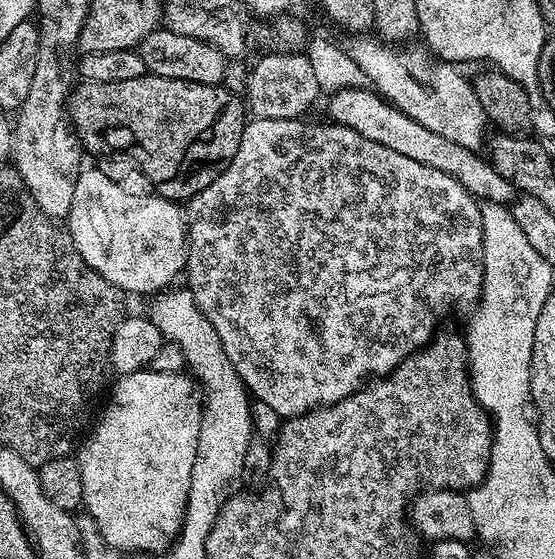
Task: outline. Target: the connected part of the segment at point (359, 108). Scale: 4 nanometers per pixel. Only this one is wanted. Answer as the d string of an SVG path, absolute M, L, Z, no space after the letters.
M365 86L341 89L332 93L328 100L328 119L332 123L355 130L363 134L363 138L371 138L373 142L379 142L379 146L395 150L395 154L404 154L406 158L415 158L415 162L423 162L423 166L431 166L435 170L443 170L443 174L451 174L478 201L508 205L514 199L513 181L508 180L486 157L484 160L480 151L459 146L451 142L451 138L443 138L443 134L435 134L435 130L419 126L415 118L403 114L403 110L378 96L376 91Z

